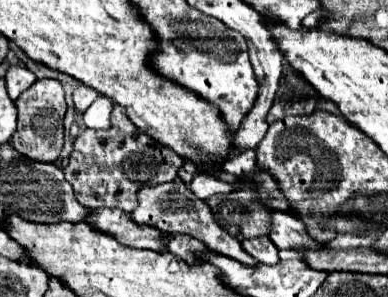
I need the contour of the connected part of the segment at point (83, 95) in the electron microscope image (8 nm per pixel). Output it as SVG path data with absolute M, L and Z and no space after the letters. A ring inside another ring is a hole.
M79 85L75 91L73 91L73 107L75 107L75 113L81 115L87 111L87 107L93 103L93 99L97 99L97 91L95 89L89 89L85 85Z

